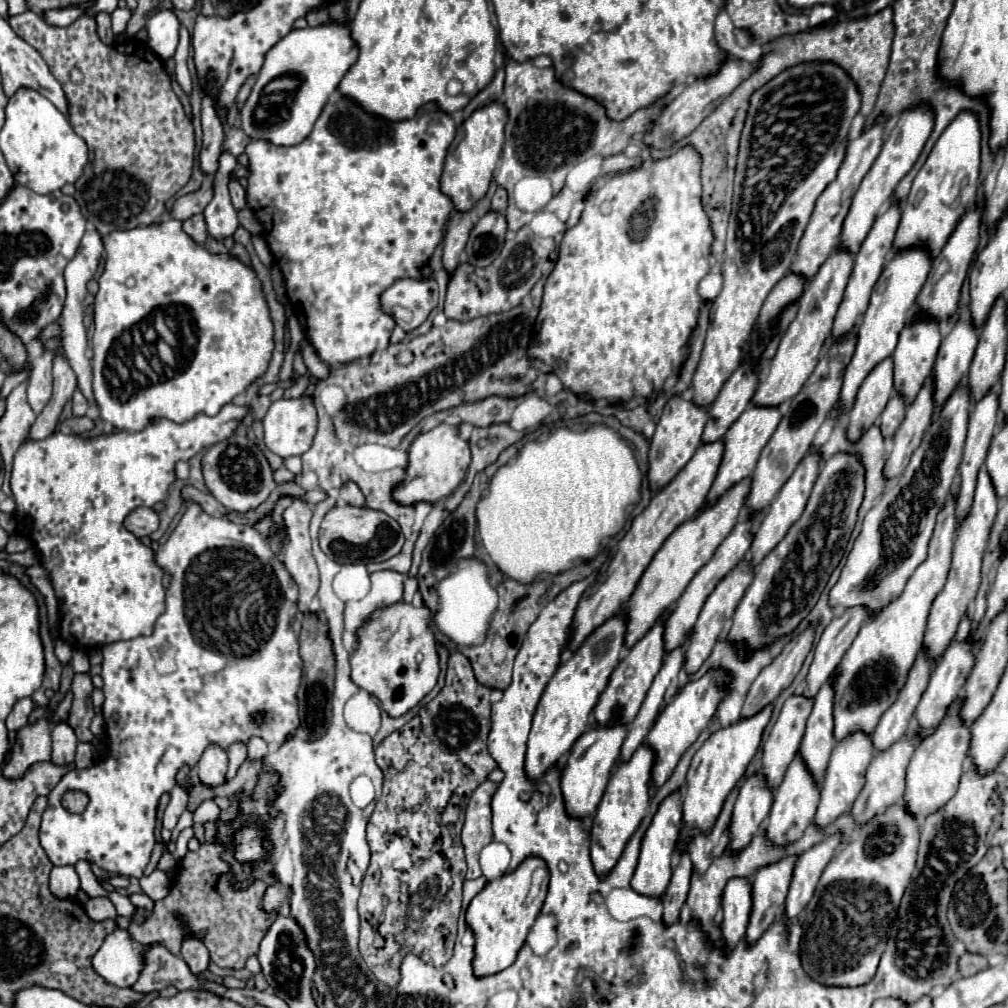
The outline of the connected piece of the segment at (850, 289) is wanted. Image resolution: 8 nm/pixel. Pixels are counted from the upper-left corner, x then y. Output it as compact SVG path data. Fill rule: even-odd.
M892 205L886 213L882 213L874 221L874 227L870 229L870 233L864 239L858 255L854 257L854 269L852 269L850 281L848 281L846 291L844 291L844 299L842 299L840 307L838 307L838 313L836 313L836 319L834 319L834 327L832 327L832 339L834 341L842 339L842 335L846 335L846 331L854 331L858 321L862 319L862 315L864 315L864 311L868 307L868 301L870 301L872 287L876 285L876 281L878 281L878 277L882 273L882 265L886 261L886 255L892 249L892 241L894 241L896 229L898 229L898 221L900 221L900 207Z

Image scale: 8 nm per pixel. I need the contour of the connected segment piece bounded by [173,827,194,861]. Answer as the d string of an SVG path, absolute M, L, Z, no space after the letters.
M193 827L185 828L178 836L176 841L176 849L173 855L177 861L180 861L188 852L188 841L194 837Z

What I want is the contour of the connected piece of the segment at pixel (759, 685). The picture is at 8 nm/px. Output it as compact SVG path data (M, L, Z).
M808 627L804 633L794 637L784 647L784 651L756 677L756 681L752 683L752 687L746 695L740 717L746 719L746 717L756 715L766 705L774 703L774 699L780 695L780 691L790 687L790 683L798 675L806 655L812 649L812 639L814 639L814 627Z

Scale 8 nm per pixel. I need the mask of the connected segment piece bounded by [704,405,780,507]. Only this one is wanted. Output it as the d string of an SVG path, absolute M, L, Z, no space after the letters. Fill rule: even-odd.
M748 407L740 417L738 421L728 429L728 433L724 435L724 455L722 455L722 461L720 461L720 467L718 467L718 473L716 473L716 479L710 487L710 493L706 497L706 503L704 507L716 503L726 491L730 491L736 483L740 483L742 479L750 477L754 467L756 467L756 461L764 449L764 445L768 443L768 439L772 437L772 433L776 431L780 423L780 413L776 407Z

